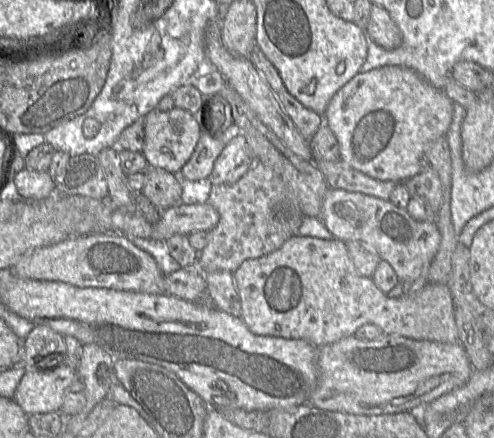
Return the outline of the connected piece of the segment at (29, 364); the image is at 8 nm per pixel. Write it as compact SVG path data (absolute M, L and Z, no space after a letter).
M35 325L22 341L22 365L27 370L38 368L39 360L51 355L65 356L64 336L46 325Z

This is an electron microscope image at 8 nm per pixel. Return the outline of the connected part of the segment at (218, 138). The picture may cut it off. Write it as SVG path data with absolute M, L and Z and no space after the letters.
M209 107L203 114L203 129L197 146L188 162L181 168L179 177L188 181L207 180L225 146L226 139L238 134L240 130L234 123L226 131L214 128Z

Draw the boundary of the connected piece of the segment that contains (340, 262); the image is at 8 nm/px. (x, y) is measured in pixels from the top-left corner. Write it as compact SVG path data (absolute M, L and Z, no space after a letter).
M293 235L277 250L243 261L233 276L241 301L240 318L248 329L257 335L303 339L320 348L354 336L355 332L366 324L374 324L381 328L385 335L439 343L459 342L453 297L448 285L428 283L414 295L389 298L378 289L372 278L359 274L345 242L337 238L326 240Z

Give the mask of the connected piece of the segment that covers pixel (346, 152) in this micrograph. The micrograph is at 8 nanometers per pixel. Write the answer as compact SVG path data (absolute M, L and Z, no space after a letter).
M383 66L366 73L359 72L340 88L331 99L323 118L324 124L337 138L340 160L371 178L402 183L421 172L425 145L446 136L453 114L453 101L416 71L402 66Z

